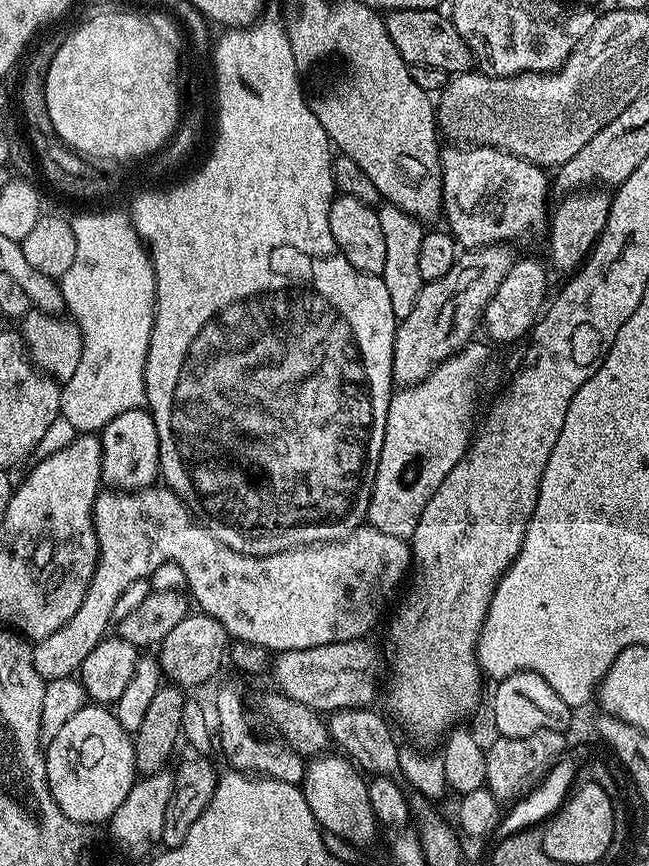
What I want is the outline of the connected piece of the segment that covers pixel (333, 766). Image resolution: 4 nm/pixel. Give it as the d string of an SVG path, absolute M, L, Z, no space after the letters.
M328 755L314 756L307 761L302 781L306 806L310 806L310 814L314 814L314 818L327 835L340 836L354 846L361 846L360 844L368 843L378 830L367 793L369 781L348 756Z

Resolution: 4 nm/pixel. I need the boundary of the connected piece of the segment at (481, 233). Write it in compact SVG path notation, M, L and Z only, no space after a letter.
M448 146L448 147L445 147L440 154L440 169L442 170L442 194L444 195L444 206L442 209L442 216L443 219L445 218L448 219L448 224L446 224L447 231L452 233L452 236L454 237L454 239L456 239L457 245L459 245L461 249L471 250L474 248L483 248L485 244L503 245L505 242L508 242L504 240L516 240L519 238L520 235L523 234L523 232L530 231L531 228L535 226L535 224L542 223L541 225L543 225L545 223L546 217L549 215L550 212L550 204L548 208L548 188L550 192L550 176L549 173L545 171L545 169L541 168L539 164L531 164L530 161L523 160L521 156L511 156L509 152L504 152L503 150L501 150L501 148L485 148L483 146Z

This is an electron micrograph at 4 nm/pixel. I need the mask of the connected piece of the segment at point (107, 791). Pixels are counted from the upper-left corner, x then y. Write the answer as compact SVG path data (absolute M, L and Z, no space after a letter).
M86 706L78 710L78 714L74 714L74 718L70 718L66 726L62 726L62 730L58 730L56 737L48 743L44 761L54 802L58 802L66 818L85 826L100 823L103 825L111 821L114 810L122 806L126 794L130 794L138 779L133 737L120 725L115 711L104 706Z

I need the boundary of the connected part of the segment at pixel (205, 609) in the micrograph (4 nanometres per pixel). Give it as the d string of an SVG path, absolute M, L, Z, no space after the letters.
M166 486L138 488L134 492L104 490L100 497L92 500L92 524L96 527L100 559L96 561L96 574L86 590L86 598L82 598L82 606L78 606L74 618L70 618L66 626L32 644L34 670L38 670L45 682L75 677L90 650L109 635L108 623L113 623L114 606L126 586L138 579L149 579L154 570L166 562L182 566L188 579L187 591L195 603L196 600L200 603L199 611L220 620L232 640L254 642L273 654L367 637L367 632L379 622L404 571L406 576L413 567L409 541L382 534L382 530L371 526L357 528L344 540L306 544L303 548L282 550L269 556L235 552L230 546L218 542L218 538L214 538L214 534L210 534L210 530Z

